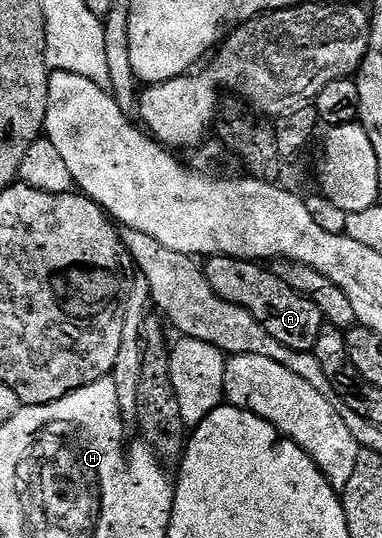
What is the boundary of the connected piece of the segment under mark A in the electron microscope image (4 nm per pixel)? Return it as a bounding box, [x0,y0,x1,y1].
[204,257,322,353]

